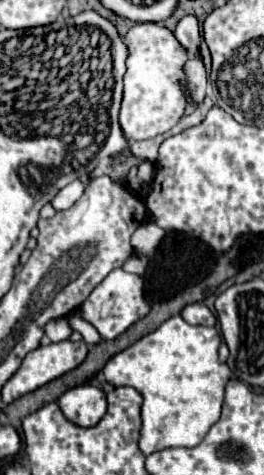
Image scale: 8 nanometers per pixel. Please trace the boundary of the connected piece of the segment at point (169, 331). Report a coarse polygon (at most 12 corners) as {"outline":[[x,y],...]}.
{"outline":[[180,315],[102,369],[142,395],[140,451],[220,419],[220,333]]}

